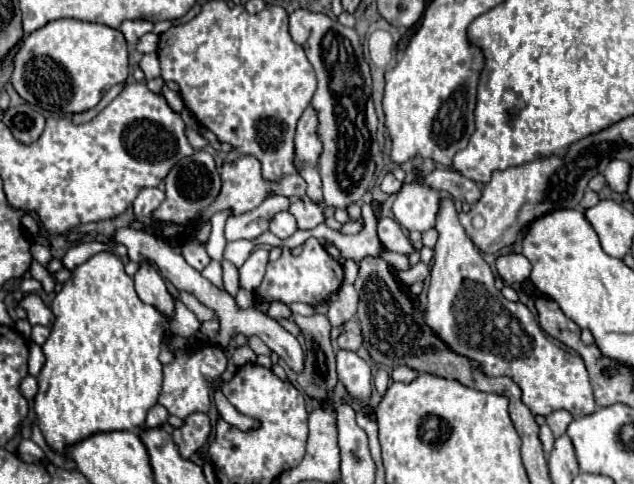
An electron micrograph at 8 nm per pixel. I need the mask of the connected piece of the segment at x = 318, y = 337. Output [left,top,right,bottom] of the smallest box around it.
[290,313,336,401]

